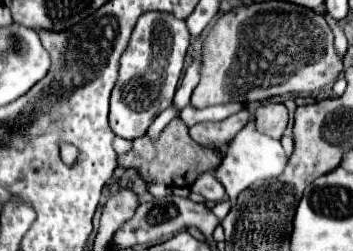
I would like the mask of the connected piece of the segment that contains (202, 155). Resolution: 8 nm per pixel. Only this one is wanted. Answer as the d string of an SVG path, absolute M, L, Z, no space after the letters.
M181 118L171 120L167 128L161 132L161 138L157 142L151 142L147 136L141 136L133 140L131 152L119 156L119 166L137 168L145 180L153 178L167 186L191 186L199 174L213 172L215 166L219 166L219 162L221 162L219 152L197 146L197 142L189 138L187 126L181 122Z

